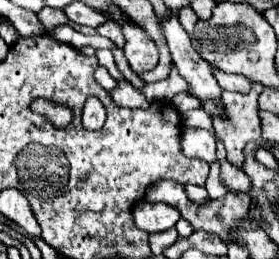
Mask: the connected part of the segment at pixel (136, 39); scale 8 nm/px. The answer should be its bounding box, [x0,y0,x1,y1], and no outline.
[121,25,159,73]

